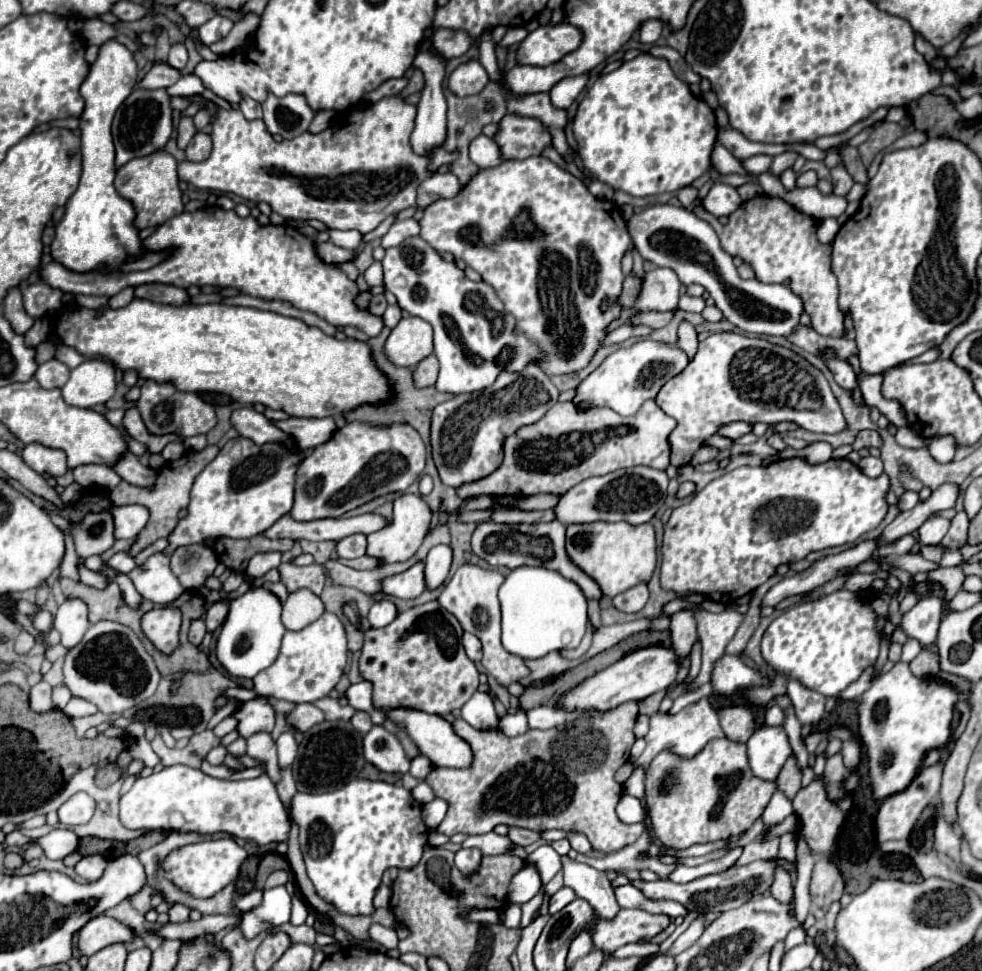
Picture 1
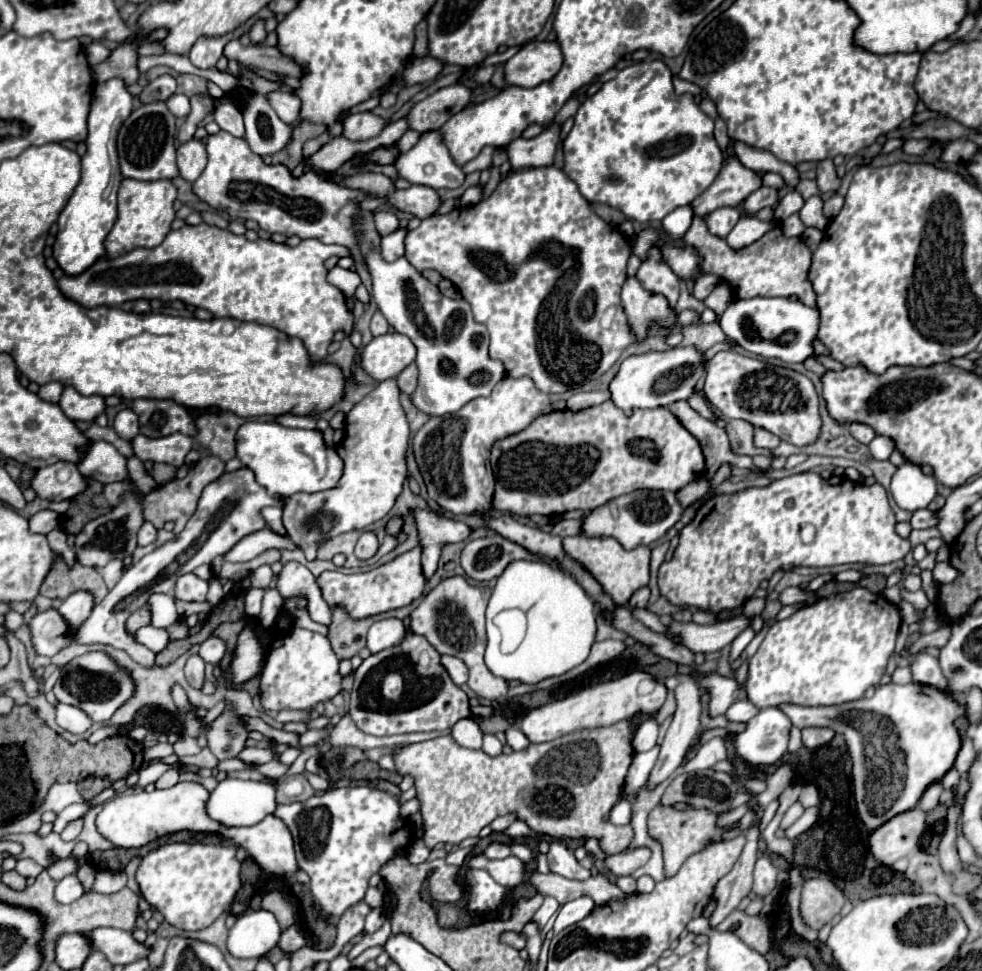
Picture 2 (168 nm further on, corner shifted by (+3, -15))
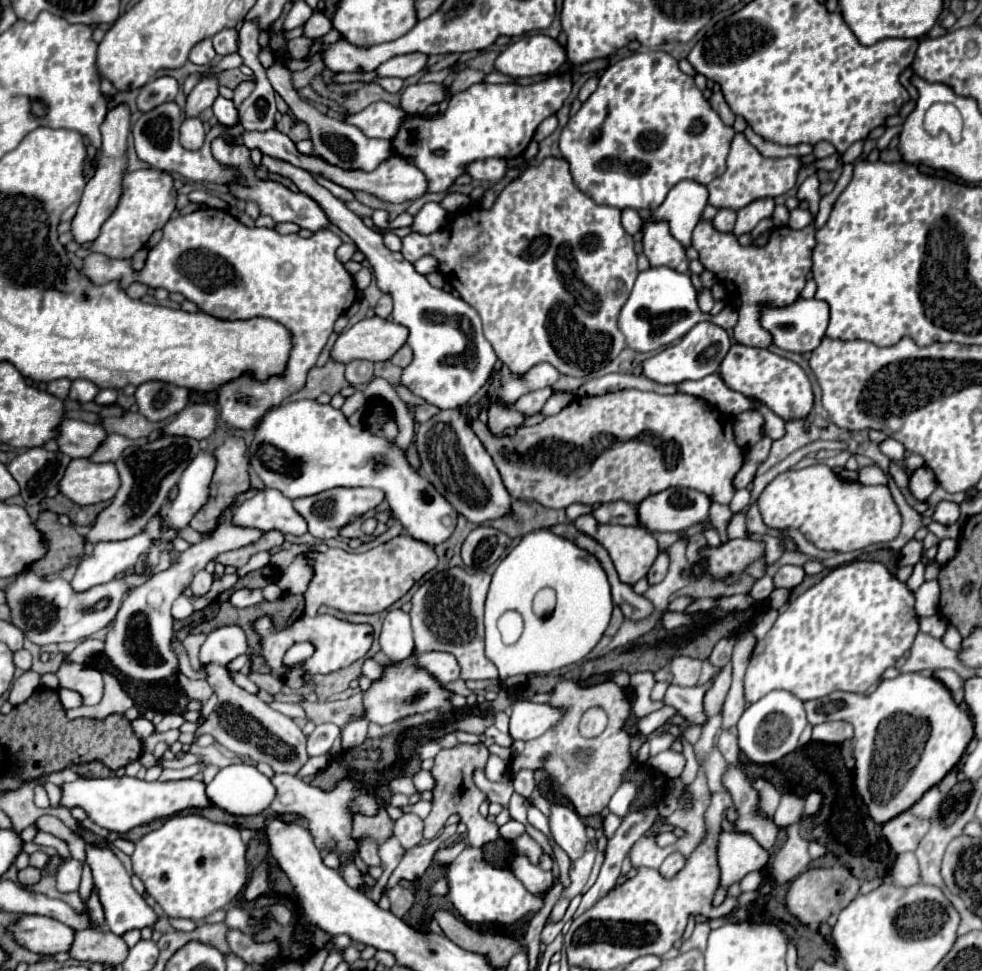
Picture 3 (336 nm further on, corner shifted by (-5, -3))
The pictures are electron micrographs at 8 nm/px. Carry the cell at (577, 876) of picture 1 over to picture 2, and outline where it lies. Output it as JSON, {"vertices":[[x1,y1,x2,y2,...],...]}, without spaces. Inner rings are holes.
{"vertices":[[551,840,547,860,549,860,551,872,555,874,561,874,565,878,575,878,575,880,589,878,589,870,577,862,573,850,569,850,569,846,563,840]]}

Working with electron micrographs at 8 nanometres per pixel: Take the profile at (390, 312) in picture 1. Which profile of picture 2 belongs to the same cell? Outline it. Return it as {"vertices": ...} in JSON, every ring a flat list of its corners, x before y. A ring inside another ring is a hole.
{"vertices":[[379,310,371,318,371,332,373,332,373,336,381,336,381,334,389,332,389,324,387,324,385,316]]}

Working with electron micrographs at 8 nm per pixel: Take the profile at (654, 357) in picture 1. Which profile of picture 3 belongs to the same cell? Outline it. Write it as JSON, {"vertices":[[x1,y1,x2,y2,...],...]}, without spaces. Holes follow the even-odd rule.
{"vertices":[[699,322,675,346,667,346,659,354,643,360,641,374,657,384,681,384,685,380,701,380,719,370,719,364,729,348,731,348,731,340,723,328,711,322]]}

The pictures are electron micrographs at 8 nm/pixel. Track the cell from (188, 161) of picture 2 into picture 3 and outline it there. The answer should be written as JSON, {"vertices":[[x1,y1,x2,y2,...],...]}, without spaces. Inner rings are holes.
{"vertices":[[185,118,181,124,181,146,187,150,199,150,205,142,203,122,199,118]]}

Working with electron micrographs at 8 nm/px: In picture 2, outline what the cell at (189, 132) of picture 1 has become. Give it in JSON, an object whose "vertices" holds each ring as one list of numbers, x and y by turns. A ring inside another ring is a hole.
{"vertices":[[197,94,197,96,191,96,191,112,187,114,185,122,181,124,179,128,179,134,177,134,177,140,179,142,185,142,185,140,191,140,197,126,213,112,215,108,215,100,209,96,209,94]]}

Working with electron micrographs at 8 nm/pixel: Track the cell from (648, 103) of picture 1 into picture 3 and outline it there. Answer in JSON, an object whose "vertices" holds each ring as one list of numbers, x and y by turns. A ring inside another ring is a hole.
{"vertices":[[657,50,633,54,609,66,599,80,597,90,563,128,559,146,563,158,571,166,571,176,577,188,597,204,617,206,621,210,655,210,681,180,709,184,713,178,721,176,725,172,725,158,733,136,733,128,725,128,719,114,695,86,693,78,679,70,673,56]]}

